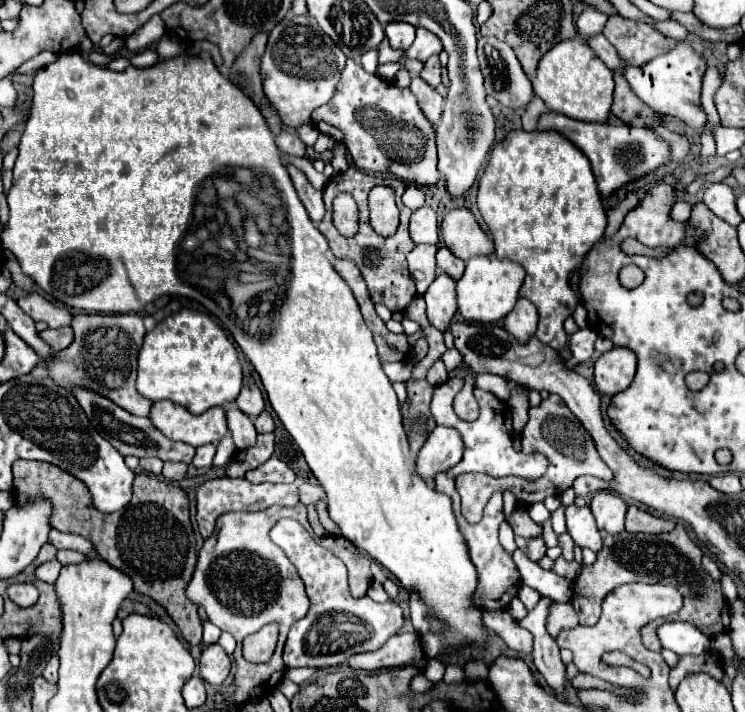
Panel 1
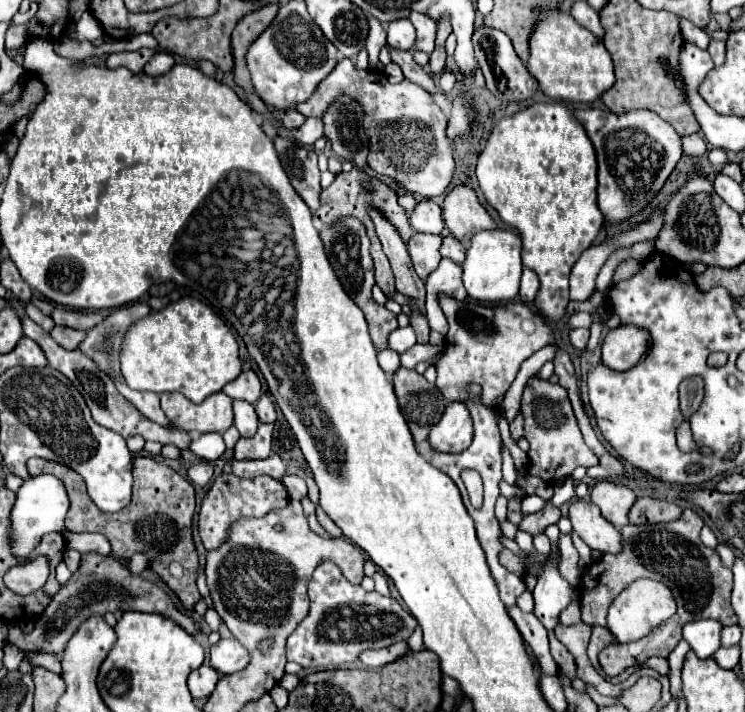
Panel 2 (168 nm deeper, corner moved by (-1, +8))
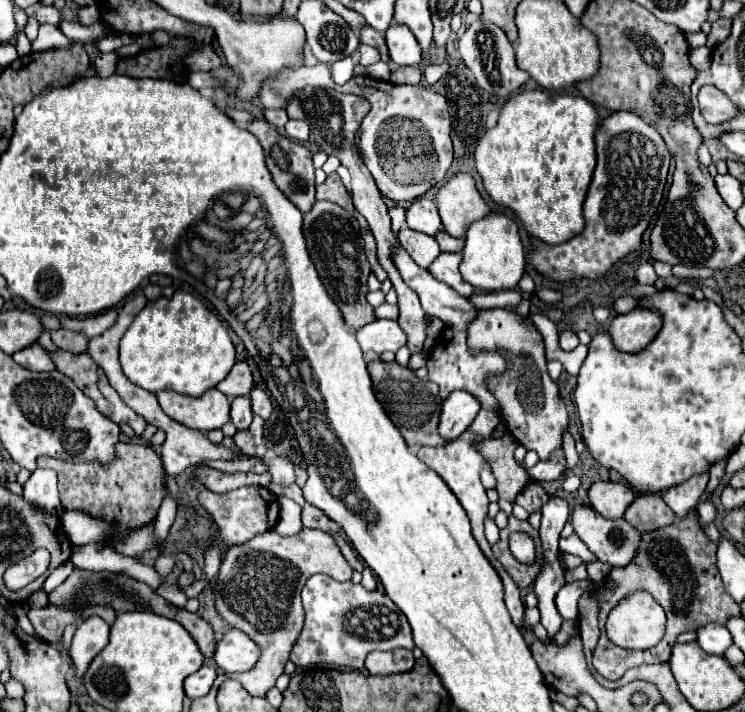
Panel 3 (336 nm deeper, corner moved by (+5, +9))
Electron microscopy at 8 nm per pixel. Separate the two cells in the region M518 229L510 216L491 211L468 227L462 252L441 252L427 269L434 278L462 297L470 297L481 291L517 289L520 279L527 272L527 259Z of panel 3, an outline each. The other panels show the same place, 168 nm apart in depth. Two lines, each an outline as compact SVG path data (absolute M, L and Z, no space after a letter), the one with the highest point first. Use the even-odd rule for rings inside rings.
M492 211L468 227L459 269L463 280L470 283L476 292L517 289L527 272L527 259L518 229L513 218Z
M441 252L441 254L430 263L427 269L434 278L440 280L440 282L444 282L449 288L456 291L458 295L470 297L476 293L476 289L462 278L459 269L462 258L461 252Z

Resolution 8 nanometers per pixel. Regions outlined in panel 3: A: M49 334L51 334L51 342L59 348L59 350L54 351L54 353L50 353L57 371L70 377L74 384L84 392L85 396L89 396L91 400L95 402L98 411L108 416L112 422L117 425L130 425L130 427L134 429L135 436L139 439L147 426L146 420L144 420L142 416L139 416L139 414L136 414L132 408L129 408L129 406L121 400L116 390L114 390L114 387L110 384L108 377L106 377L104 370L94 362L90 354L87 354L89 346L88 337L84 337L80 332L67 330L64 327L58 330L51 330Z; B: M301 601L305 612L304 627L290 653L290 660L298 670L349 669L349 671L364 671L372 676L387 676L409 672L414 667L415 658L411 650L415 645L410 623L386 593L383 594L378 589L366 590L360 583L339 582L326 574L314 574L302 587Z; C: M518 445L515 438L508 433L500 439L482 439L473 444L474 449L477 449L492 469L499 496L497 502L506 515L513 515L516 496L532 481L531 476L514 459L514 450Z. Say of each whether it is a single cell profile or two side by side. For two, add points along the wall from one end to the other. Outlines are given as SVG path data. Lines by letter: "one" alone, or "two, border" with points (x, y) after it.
A: two, border (59, 350), (63, 349), (71, 353), (86, 353)
B: two, border (410, 650), (404, 647), (374, 650), (365, 658), (364, 670)
C: one

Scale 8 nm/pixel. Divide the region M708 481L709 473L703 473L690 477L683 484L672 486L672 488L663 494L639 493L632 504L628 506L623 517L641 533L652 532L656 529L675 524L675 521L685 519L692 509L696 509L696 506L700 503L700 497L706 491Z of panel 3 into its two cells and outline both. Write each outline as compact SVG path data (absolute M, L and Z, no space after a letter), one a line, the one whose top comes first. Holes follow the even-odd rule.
M709 473L695 475L685 480L683 484L672 486L666 493L661 494L664 502L676 514L677 521L685 519L692 509L696 509L700 497L706 491L708 481Z
M639 493L624 513L625 520L641 533L652 532L675 524L676 514L664 502L661 494Z

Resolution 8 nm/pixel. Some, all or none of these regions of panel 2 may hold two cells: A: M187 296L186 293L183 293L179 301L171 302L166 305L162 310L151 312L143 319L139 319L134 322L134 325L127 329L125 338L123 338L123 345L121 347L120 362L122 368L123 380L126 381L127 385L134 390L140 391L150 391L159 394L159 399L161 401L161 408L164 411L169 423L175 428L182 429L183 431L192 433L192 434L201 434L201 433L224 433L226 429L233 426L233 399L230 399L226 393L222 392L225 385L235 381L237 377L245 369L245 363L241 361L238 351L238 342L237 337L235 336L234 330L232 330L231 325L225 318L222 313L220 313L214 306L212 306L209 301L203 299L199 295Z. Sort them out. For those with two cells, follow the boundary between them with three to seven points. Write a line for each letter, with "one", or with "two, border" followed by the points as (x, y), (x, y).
A: two, border (221, 392), (214, 392), (196, 403), (180, 392), (161, 392), (159, 394)

